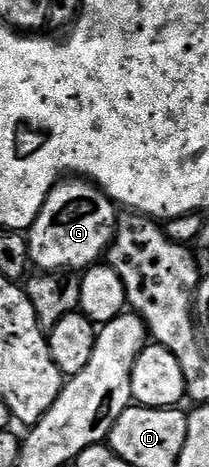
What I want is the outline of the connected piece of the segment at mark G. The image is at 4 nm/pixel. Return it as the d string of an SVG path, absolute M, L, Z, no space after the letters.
M84 177L58 182L27 231L30 263L41 272L84 272L98 265L108 255L118 217L117 203Z

